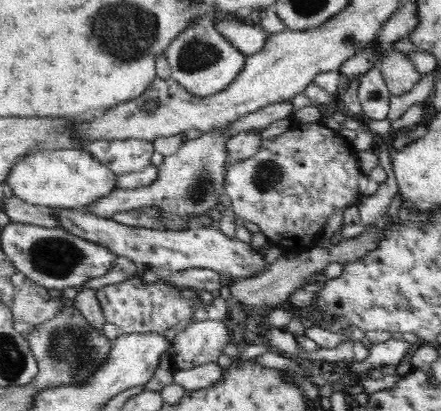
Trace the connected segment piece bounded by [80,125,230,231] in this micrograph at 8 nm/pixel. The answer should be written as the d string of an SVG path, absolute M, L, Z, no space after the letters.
M228 126L222 128L214 128L210 133L204 133L203 136L195 140L188 140L184 138L183 144L178 148L174 155L163 158L160 165L158 165L158 176L150 186L140 186L134 190L126 190L125 188L116 188L110 194L99 198L90 206L82 207L80 211L91 213L92 215L110 219L113 215L124 211L144 210L144 208L153 208L161 214L163 220L162 229L172 231L179 231L188 229L188 224L196 218L202 216L210 216L211 210L216 208L219 204L220 196L225 192L225 169L228 165L228 151L226 151L226 142L230 137L226 137L226 129Z

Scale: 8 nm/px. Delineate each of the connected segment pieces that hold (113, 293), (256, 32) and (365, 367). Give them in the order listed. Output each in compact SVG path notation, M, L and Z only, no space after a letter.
M160 273L160 279L153 284L145 284L142 276L136 275L130 277L120 283L115 283L103 286L96 290L97 300L102 308L102 314L110 324L117 326L122 333L134 334L148 334L148 332L155 332L155 334L165 334L166 330L170 328L178 329L182 324L189 323L192 320L192 314L202 308L204 305L202 300L198 297L194 289L178 289L178 287L170 287L166 281L162 281L163 273Z
M216 18L215 25L217 31L245 56L260 52L270 36L262 26L240 23L232 18Z
M390 339L381 343L371 344L369 356L362 362L353 362L350 364L350 370L354 374L368 374L368 371L375 366L398 366L406 356L410 355L412 345L411 341L404 339Z

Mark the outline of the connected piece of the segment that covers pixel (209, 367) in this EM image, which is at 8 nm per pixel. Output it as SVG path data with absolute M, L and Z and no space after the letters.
M210 362L188 370L174 369L173 380L186 391L195 391L212 386L226 371L217 362Z

